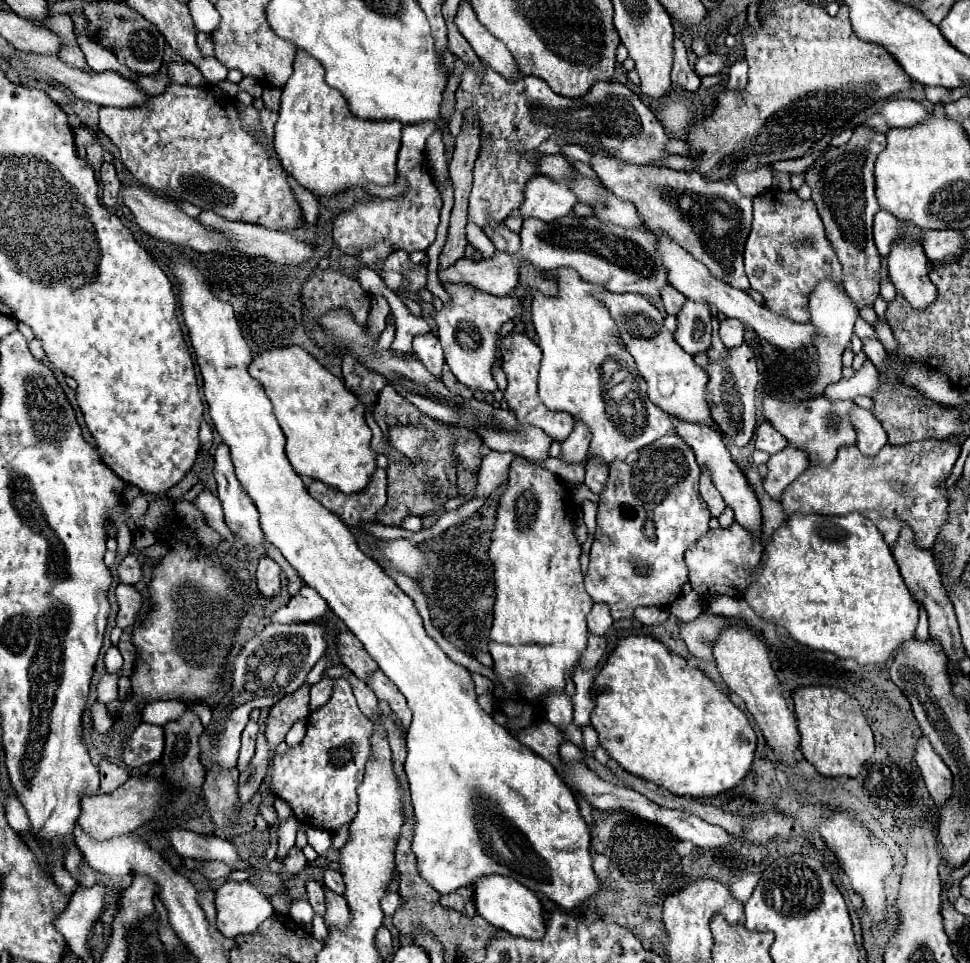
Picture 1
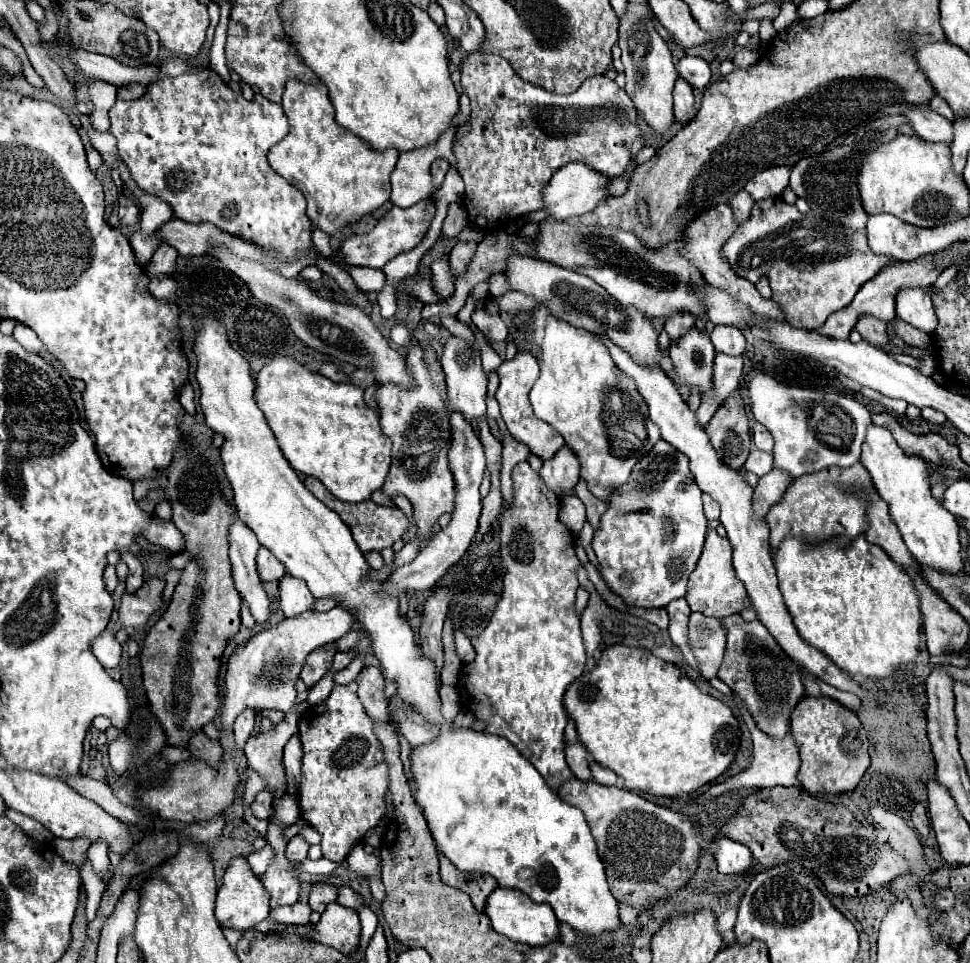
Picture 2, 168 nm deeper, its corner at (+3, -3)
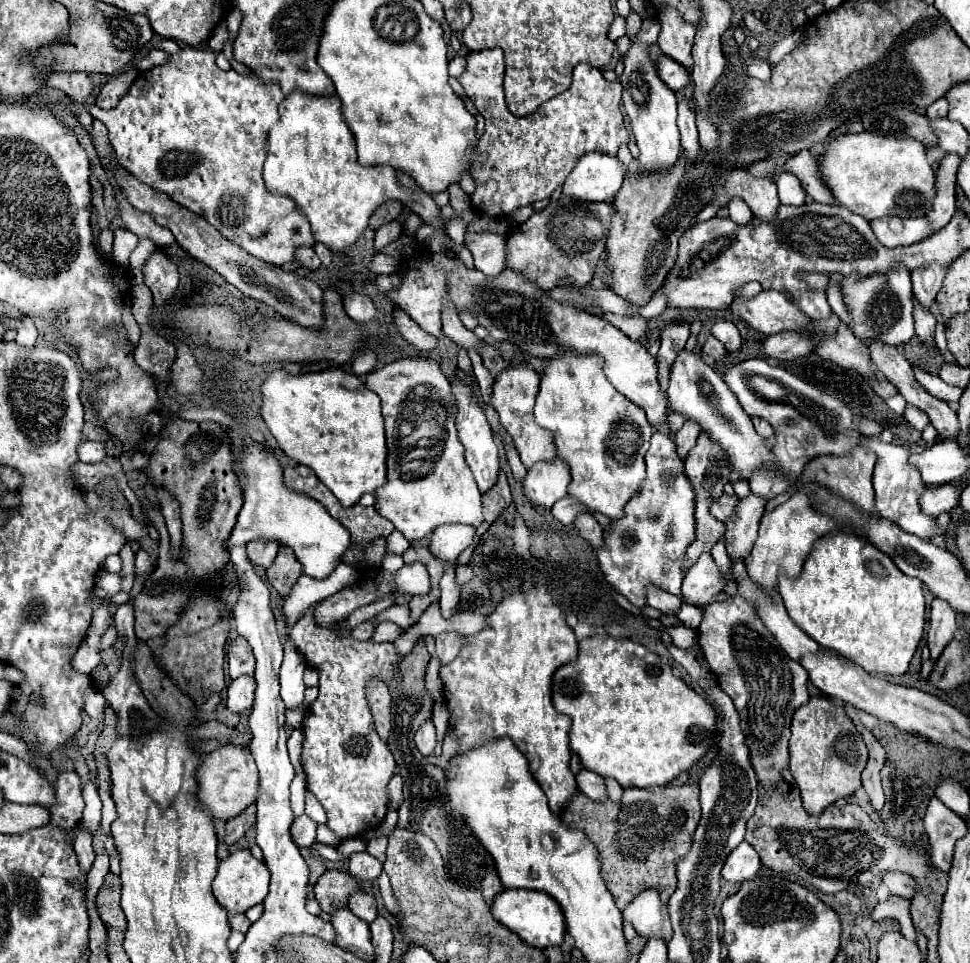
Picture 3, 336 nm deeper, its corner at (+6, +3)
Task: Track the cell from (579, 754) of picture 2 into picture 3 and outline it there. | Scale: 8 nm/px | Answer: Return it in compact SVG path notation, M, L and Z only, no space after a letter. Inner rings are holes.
M582 769L580 775L576 777L576 781L578 781L578 789L580 789L586 797L590 797L592 801L602 803L602 801L608 799L606 783L604 783L604 779L602 779L600 775L596 775L596 773L588 771L588 769Z

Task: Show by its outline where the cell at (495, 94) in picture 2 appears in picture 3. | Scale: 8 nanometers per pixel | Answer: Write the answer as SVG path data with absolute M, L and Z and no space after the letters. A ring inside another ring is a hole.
M484 49L468 55L466 71L458 79L464 93L486 119L486 129L478 141L478 153L486 155L486 159L472 171L476 183L472 209L492 217L508 217L524 205L548 199L584 153L598 149L600 153L616 155L618 147L628 143L630 137L620 113L622 85L606 81L600 69L580 63L574 69L572 85L526 117L516 117L508 111L504 74L502 49Z

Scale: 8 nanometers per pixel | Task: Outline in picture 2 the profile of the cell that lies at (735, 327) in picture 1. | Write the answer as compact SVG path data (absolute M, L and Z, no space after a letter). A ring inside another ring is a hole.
M717 325L711 333L711 341L719 353L741 355L745 351L745 337L741 329L733 325Z

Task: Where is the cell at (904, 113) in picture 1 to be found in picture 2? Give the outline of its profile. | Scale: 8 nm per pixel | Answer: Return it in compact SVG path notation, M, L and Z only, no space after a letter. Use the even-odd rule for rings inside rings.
M913 107L907 109L907 113L903 113L909 121L909 125L913 127L913 131L927 139L927 141L953 141L953 125L949 119L943 119L941 115L937 115L931 109L921 109L921 107Z

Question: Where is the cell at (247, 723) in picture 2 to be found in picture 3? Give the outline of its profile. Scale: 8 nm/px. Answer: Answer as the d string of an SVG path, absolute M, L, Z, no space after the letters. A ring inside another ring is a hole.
M240 675L234 679L228 687L228 709L232 713L244 713L252 707L254 703L254 691L256 691L256 681L252 675Z

